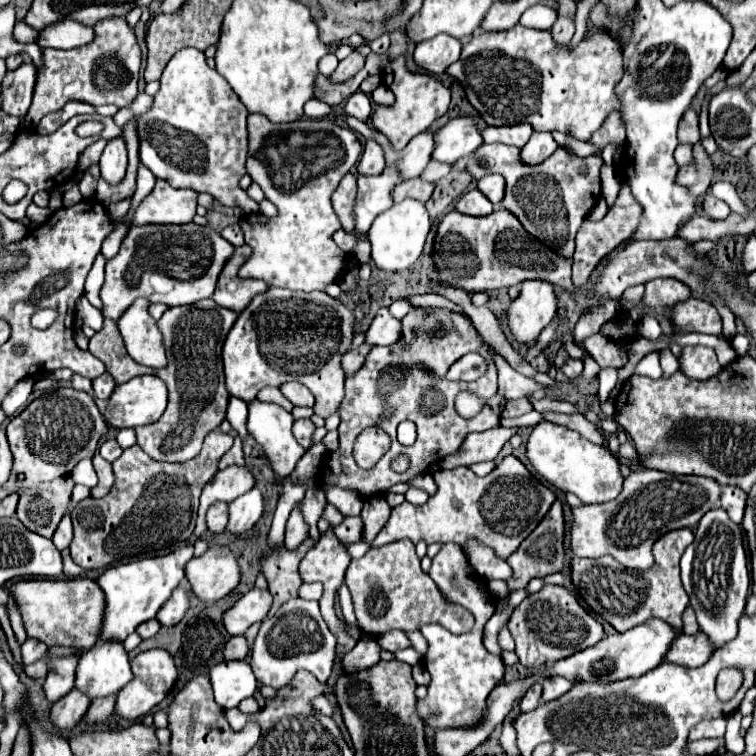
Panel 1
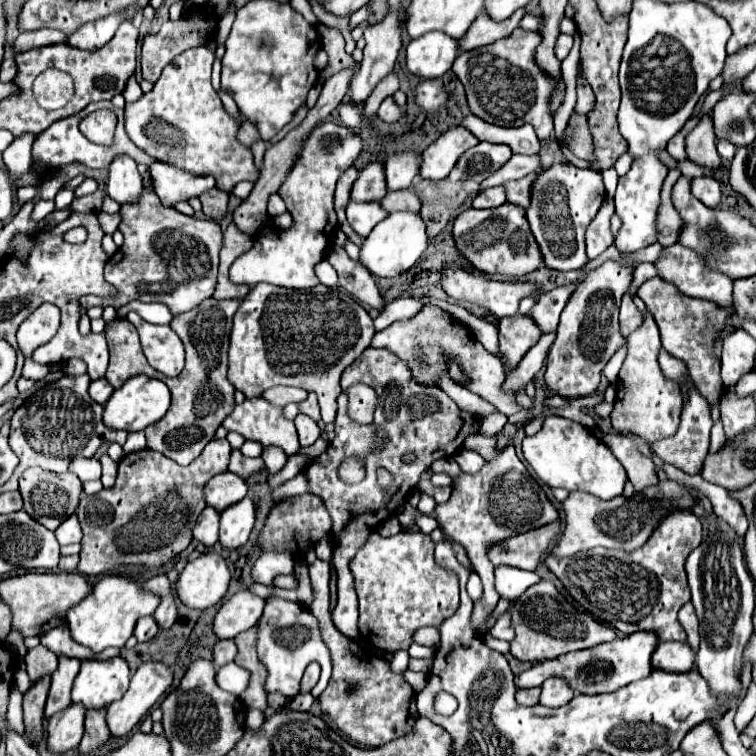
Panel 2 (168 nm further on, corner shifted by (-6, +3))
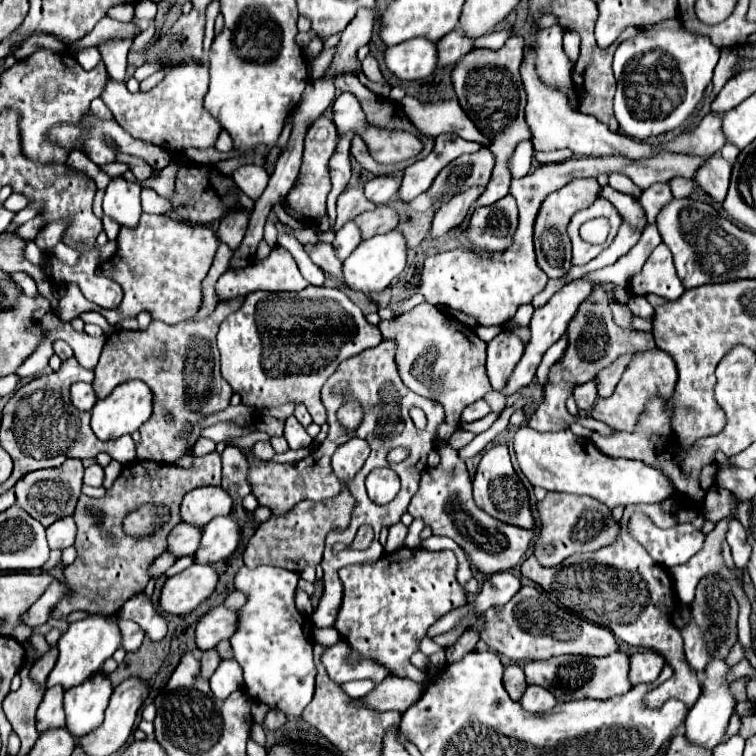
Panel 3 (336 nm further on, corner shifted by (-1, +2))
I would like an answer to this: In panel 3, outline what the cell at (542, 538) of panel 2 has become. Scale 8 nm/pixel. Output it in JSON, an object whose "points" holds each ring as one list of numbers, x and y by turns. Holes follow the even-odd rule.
{"points":[[441,442,437,452,441,456,441,464,437,468,427,468,421,474,419,490,409,504,409,514,413,518,423,518,425,524,433,528,433,534,455,540,479,572,495,574,515,568,529,550,535,532,495,522,495,518,483,514,483,510,479,510,471,498,471,478,467,474,465,462,461,462,457,456,457,450,447,442]]}

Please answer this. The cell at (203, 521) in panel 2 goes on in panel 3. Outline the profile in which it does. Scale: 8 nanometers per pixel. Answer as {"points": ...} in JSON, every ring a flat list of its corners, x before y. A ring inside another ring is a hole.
{"points":[[181,522,169,534,169,552,173,552,179,558,187,556,187,554,195,554,199,548,199,542,201,542,201,534,203,534,203,530,197,528,195,524]]}

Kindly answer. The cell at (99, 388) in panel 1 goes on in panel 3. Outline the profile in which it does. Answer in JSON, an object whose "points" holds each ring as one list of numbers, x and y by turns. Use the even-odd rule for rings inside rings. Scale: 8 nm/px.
{"points":[[75,382,71,386,71,402,79,410,91,410,97,402,97,394,91,382]]}

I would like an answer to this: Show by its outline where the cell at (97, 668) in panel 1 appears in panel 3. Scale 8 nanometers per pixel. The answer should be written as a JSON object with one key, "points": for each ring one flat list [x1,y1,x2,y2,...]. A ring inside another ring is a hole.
{"points":[[97,672,83,684,69,688,65,692,67,730,75,738,81,738,95,730,103,722,103,712,109,704,111,694,111,680,103,672]]}

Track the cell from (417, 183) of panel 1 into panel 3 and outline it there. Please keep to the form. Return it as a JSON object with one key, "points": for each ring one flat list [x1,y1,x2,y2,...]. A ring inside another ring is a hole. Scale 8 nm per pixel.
{"points":[[379,204,375,210,359,214,355,222,359,222,363,238,371,238,375,234,385,234,387,230,393,230,399,224,399,214,393,206]]}

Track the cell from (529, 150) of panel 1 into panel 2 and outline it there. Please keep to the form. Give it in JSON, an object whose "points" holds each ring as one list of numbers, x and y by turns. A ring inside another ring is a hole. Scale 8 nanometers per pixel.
{"points":[[512,155,508,163,504,163,496,173,492,173,490,177,486,177,478,191,482,189,488,189,488,187,498,187,498,185,504,185,506,181,512,181,512,179,522,179,526,177,528,173,536,171,540,167,540,155]]}

